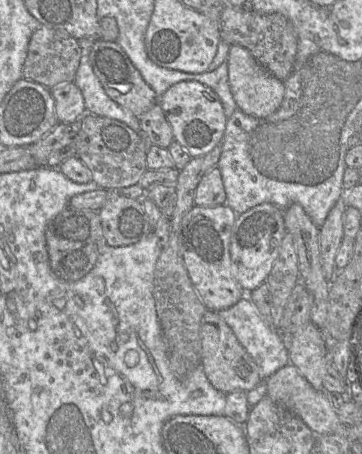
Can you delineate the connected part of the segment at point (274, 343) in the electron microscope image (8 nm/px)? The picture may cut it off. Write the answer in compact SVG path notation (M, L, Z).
M244 296L235 305L217 313L232 329L240 344L257 364L261 379L269 378L278 369L290 363L284 335L261 317L249 297Z

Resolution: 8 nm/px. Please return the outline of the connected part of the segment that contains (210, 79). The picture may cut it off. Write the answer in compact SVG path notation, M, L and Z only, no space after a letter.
M227 61L223 62L217 69L211 72L190 73L190 80L188 81L198 81L210 87L219 96L227 118L238 108L229 84Z

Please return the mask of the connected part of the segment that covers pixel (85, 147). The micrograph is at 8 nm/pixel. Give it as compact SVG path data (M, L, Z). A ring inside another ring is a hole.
M86 112L80 119L77 157L90 170L100 189L116 191L137 185L148 170L146 144L141 134L125 123Z

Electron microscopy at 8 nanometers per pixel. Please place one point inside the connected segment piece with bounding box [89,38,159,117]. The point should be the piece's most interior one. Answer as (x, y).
(123, 83)

